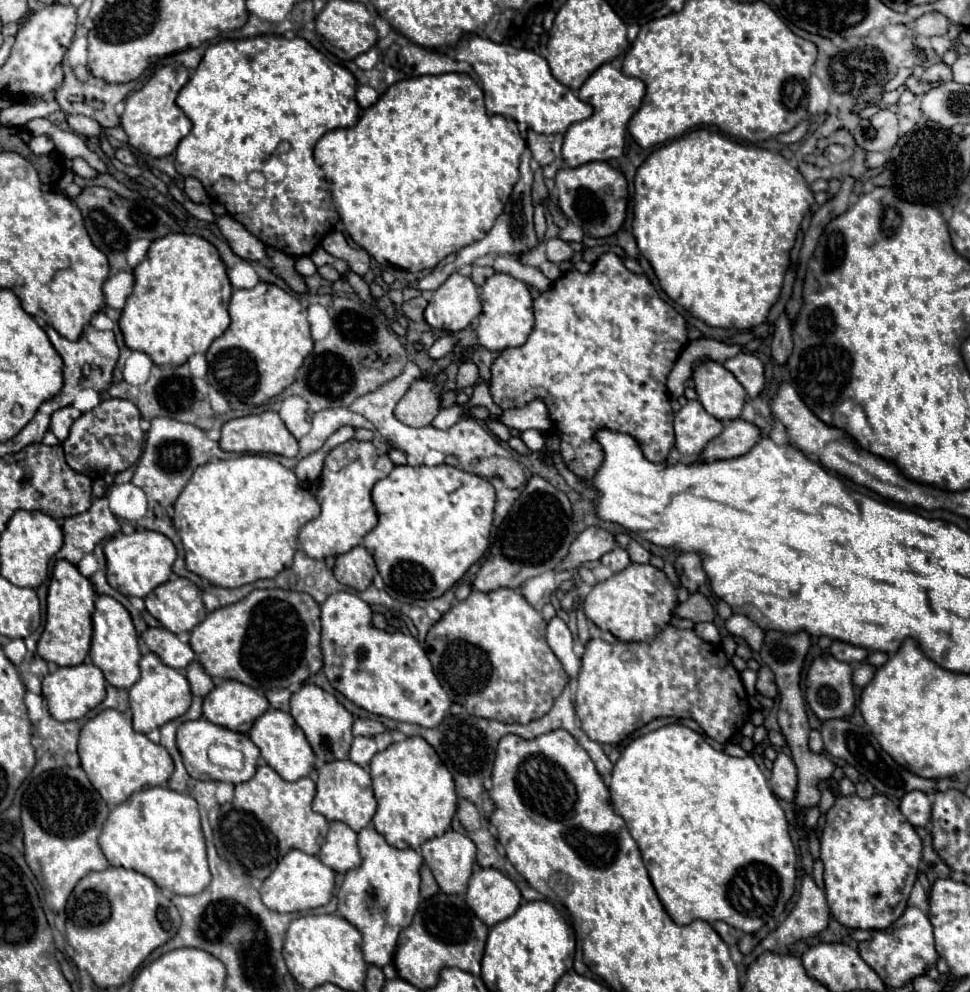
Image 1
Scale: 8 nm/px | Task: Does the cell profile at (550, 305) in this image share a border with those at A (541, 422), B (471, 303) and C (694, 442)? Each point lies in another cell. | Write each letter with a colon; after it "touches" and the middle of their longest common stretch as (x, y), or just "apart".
A: touches (531, 402)
B: apart
C: touches (673, 430)

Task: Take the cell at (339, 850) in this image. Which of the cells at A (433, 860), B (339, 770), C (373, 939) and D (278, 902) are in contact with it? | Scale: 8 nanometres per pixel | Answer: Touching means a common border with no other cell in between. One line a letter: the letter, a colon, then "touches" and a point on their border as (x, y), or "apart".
A: apart
B: touches (350, 827)
C: touches (359, 854)
D: touches (325, 864)

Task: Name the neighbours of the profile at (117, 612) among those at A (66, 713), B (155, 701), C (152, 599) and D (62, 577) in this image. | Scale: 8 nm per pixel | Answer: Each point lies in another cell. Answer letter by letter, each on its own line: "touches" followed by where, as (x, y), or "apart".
A: touches (99, 668)
B: touches (139, 675)
C: apart
D: touches (91, 627)

